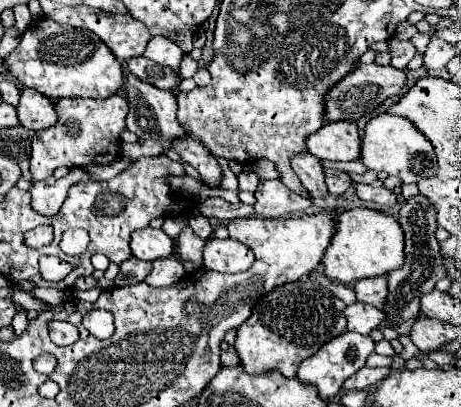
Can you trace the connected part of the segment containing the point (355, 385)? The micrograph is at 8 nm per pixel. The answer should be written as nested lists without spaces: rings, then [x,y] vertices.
[[[362,367],[360,371],[356,371],[356,375],[352,375],[350,379],[344,381],[342,391],[354,391],[354,389],[368,389],[376,383],[380,383],[382,379],[386,379],[390,373],[390,367],[380,367],[380,369],[370,369],[370,367]]]

